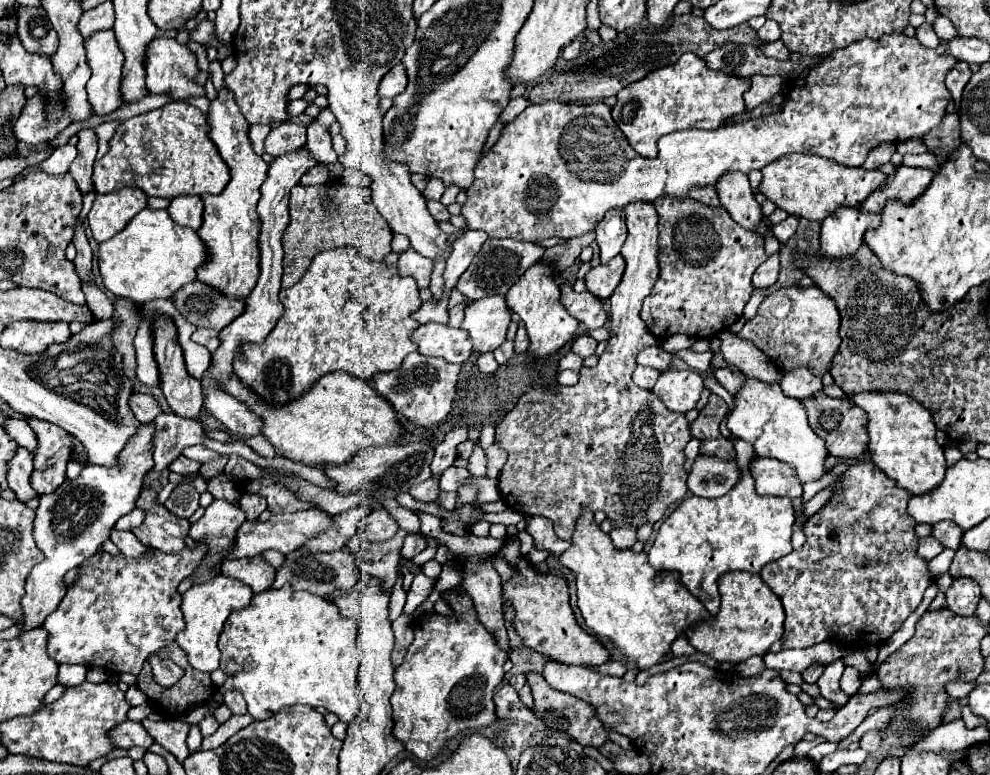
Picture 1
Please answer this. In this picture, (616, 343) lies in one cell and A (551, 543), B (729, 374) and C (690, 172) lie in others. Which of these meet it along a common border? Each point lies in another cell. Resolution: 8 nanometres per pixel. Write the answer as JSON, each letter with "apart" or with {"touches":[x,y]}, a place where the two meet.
{"A":{"touches":[552,525]},"B":"apart","C":{"touches":[637,200]}}

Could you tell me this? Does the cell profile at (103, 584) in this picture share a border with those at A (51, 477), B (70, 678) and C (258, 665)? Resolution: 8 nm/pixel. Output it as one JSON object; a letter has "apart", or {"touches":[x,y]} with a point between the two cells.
{"A":"apart","B":{"touches":[73,663]},"C":"apart"}

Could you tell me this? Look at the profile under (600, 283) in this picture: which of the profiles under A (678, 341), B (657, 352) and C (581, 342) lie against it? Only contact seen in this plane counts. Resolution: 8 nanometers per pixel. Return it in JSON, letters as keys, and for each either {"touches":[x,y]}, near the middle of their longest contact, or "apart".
{"A":"apart","B":"apart","C":"apart"}

